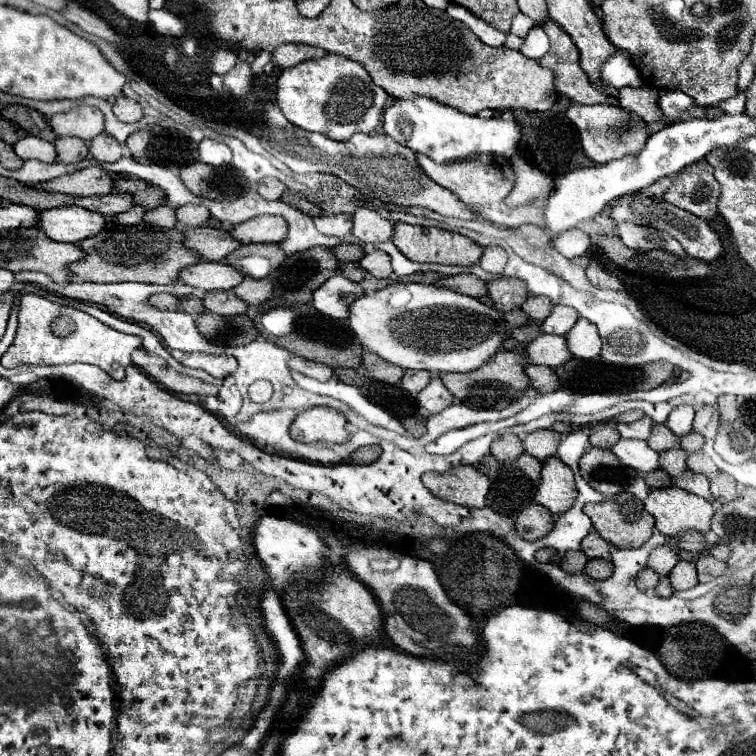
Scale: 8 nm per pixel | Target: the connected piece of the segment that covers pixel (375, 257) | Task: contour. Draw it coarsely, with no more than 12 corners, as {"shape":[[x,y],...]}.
{"shape":[[384,251],[366,253],[362,269],[378,279],[392,273],[390,259]]}

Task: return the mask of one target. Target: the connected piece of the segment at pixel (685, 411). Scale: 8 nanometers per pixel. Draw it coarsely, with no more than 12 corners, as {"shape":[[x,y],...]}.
{"shape":[[680,405],[668,415],[666,425],[682,437],[692,431],[694,409]]}

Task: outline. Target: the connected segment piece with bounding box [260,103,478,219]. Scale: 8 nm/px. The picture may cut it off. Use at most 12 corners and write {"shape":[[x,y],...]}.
{"shape":[[264,103],[262,145],[294,173],[476,219],[386,133],[334,141]]}

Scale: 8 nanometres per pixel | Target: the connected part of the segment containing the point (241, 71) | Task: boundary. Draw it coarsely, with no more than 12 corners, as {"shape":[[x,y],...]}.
{"shape":[[238,61],[222,75],[224,89],[232,95],[252,93],[252,71]]}

